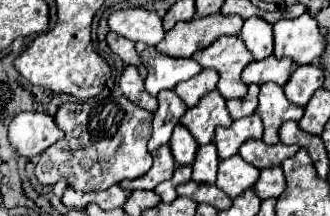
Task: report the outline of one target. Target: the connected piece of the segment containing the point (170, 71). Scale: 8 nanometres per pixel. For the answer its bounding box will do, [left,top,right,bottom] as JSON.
[137,44,203,94]

